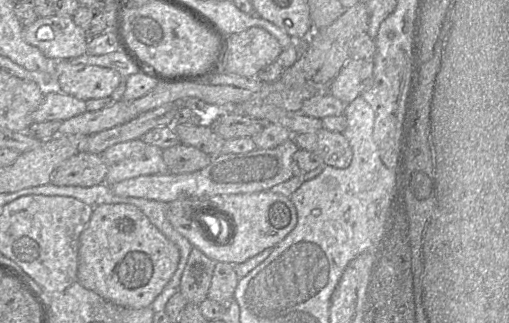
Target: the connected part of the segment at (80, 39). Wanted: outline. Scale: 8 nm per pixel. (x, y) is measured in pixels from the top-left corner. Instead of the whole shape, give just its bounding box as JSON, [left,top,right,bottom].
[22,16,88,62]

